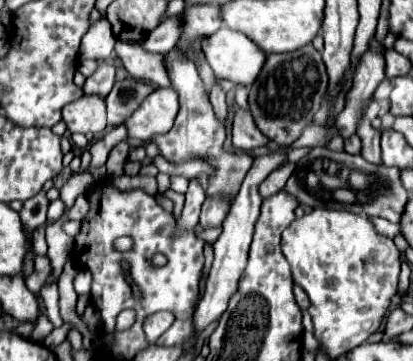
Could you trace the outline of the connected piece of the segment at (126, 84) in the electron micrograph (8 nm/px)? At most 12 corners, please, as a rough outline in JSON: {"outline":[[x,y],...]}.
{"outline":[[117,81],[105,97],[107,123],[121,125],[155,85]]}

